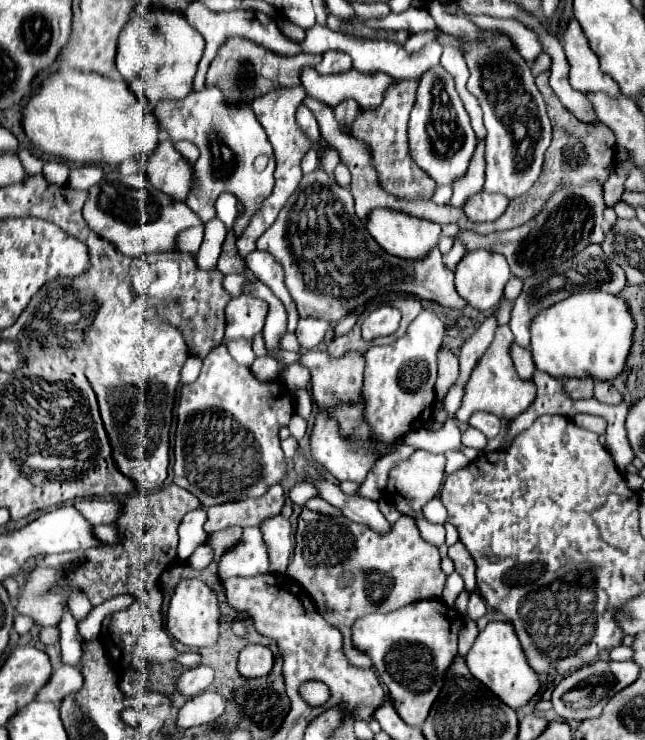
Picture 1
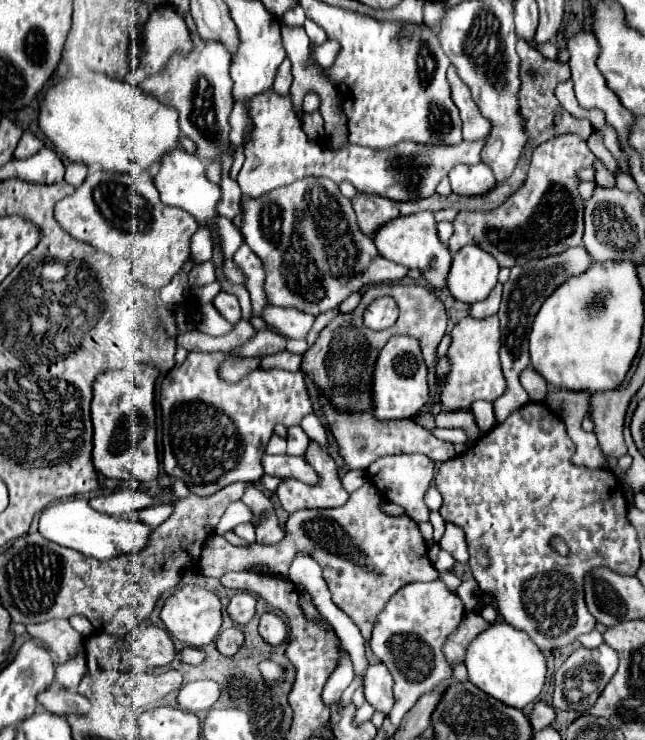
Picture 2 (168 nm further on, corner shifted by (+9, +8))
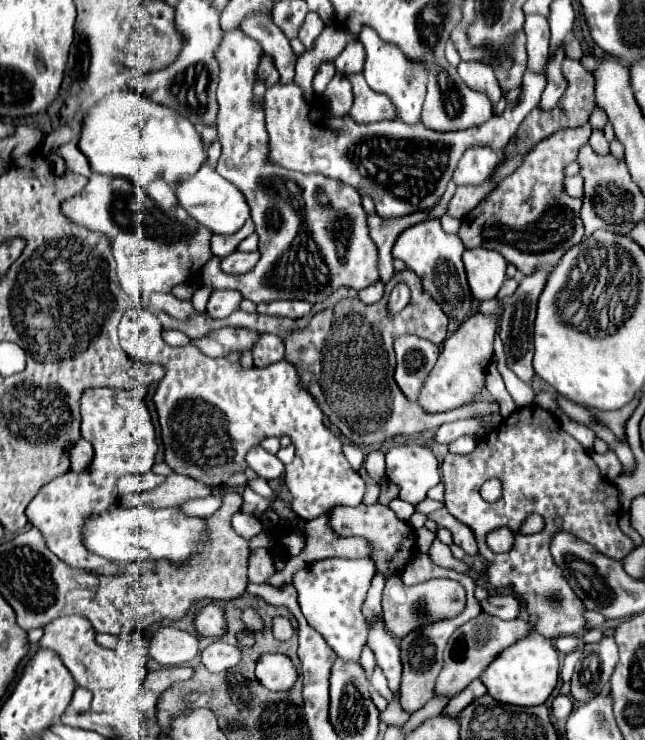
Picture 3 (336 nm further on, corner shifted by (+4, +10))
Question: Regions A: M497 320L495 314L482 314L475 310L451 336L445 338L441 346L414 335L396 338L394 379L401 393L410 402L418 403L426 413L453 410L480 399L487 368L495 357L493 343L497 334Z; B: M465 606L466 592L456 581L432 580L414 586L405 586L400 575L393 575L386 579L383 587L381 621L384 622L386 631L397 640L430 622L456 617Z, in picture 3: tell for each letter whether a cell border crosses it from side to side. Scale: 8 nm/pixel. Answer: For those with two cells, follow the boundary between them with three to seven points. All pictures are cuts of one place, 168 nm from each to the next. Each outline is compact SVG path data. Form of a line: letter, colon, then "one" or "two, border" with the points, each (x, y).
A: two, border (441, 346), (438, 357), (417, 395), (418, 402)
B: one

